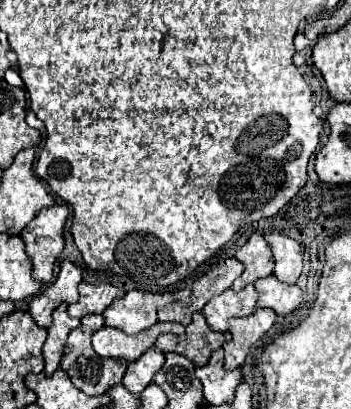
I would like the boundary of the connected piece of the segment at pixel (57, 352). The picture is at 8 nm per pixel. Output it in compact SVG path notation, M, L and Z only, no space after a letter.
M61 303L53 311L53 325L47 329L47 341L43 345L43 359L45 359L45 375L53 375L59 367L63 347L67 341L69 331L79 327L79 319L67 315L67 303Z

